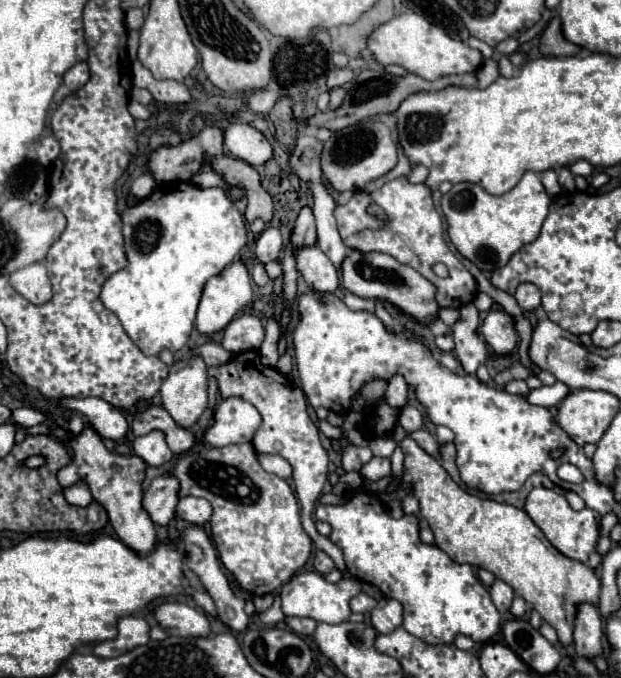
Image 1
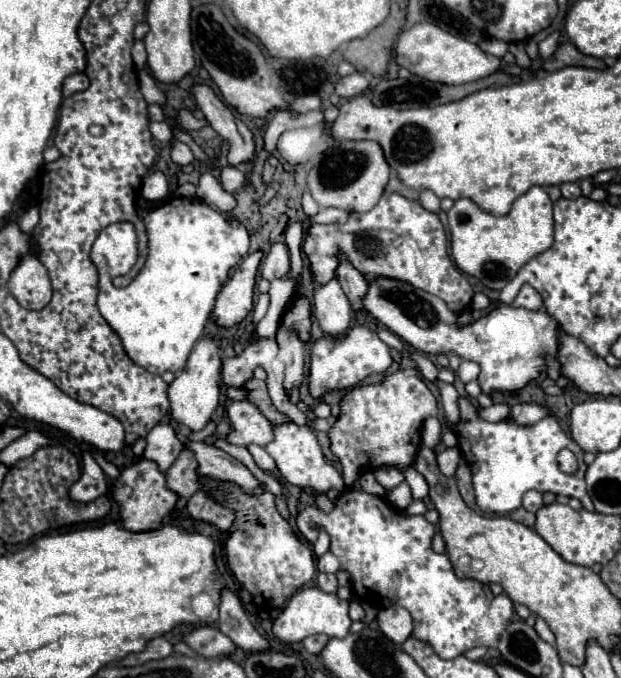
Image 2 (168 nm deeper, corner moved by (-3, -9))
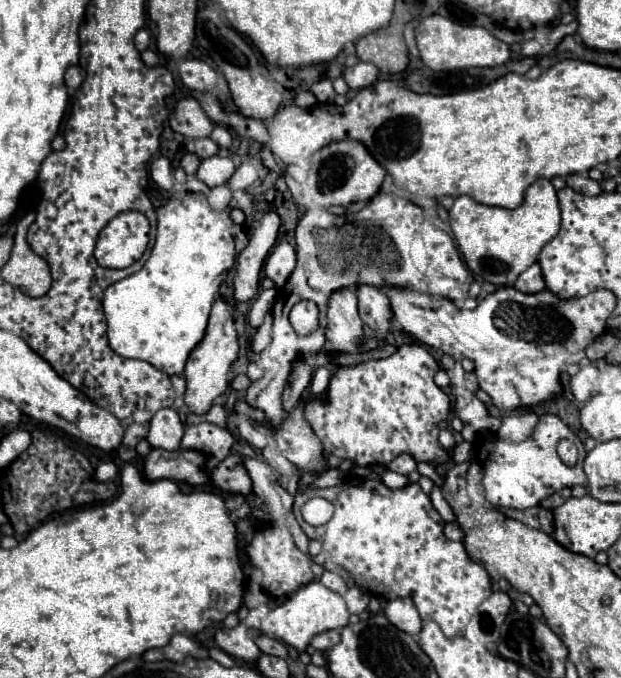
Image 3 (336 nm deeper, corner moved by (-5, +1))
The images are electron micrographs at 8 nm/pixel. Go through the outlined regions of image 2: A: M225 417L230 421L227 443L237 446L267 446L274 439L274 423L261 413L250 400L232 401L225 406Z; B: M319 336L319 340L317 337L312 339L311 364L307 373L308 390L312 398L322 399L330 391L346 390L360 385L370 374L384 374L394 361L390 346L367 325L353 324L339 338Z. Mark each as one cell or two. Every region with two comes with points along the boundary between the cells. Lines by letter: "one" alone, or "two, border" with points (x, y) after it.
A: one
B: one

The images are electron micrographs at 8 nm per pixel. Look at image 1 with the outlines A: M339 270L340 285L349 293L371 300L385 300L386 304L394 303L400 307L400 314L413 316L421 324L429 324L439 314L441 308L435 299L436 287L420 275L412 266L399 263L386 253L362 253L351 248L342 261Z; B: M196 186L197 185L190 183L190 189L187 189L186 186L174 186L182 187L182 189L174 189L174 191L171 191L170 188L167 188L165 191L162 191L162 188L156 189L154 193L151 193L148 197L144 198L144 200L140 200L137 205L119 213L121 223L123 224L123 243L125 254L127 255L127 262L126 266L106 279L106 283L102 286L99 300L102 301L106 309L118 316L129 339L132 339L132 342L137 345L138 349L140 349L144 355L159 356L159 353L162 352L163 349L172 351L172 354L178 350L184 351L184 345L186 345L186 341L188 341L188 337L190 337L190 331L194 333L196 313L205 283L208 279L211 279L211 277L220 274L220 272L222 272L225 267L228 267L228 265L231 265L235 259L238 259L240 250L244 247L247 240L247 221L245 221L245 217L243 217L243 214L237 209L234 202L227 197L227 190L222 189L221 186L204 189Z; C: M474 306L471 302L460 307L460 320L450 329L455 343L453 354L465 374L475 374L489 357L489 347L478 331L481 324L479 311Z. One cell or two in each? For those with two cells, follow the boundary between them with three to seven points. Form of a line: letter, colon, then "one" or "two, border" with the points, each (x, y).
A: one
B: one
C: one

